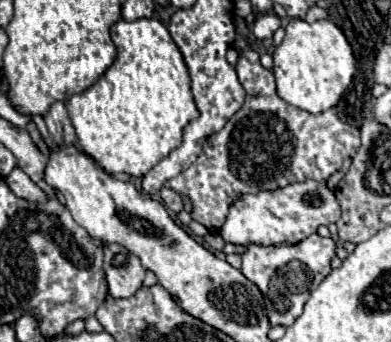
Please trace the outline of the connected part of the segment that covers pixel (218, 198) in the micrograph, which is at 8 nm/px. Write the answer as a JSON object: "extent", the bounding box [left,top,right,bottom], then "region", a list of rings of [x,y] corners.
{"extent":[166,51,360,231],"region":[[[256,51],[240,53],[234,69],[246,91],[244,105],[208,139],[198,161],[166,183],[166,187],[190,197],[192,219],[210,231],[218,231],[224,225],[228,207],[238,197],[274,191],[292,181],[326,181],[342,167],[346,157],[354,157],[360,145],[358,129],[340,121],[336,109],[312,115],[284,103],[276,95],[274,73],[260,65],[260,55]]]}

